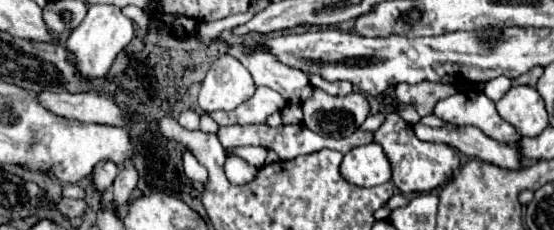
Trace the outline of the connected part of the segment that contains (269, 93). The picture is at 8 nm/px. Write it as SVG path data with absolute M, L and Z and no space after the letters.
M259 86L257 92L255 92L247 102L243 102L241 106L237 106L237 108L231 110L231 112L217 110L217 112L211 114L211 118L213 118L219 126L265 124L271 114L281 112L285 106L287 106L287 102L285 102L285 98L283 98L281 94L277 94L277 92L271 90L271 88Z

